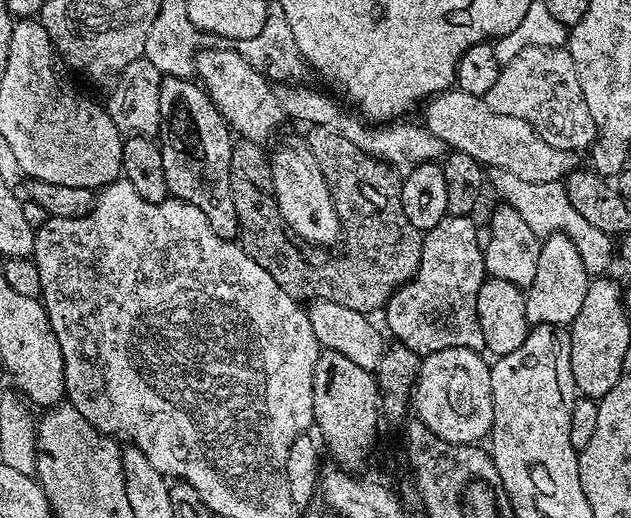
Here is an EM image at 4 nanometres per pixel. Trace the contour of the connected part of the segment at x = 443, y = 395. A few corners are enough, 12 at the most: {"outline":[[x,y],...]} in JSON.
{"outline":[[480,351],[423,356],[411,406],[442,441],[479,444],[494,421]]}

